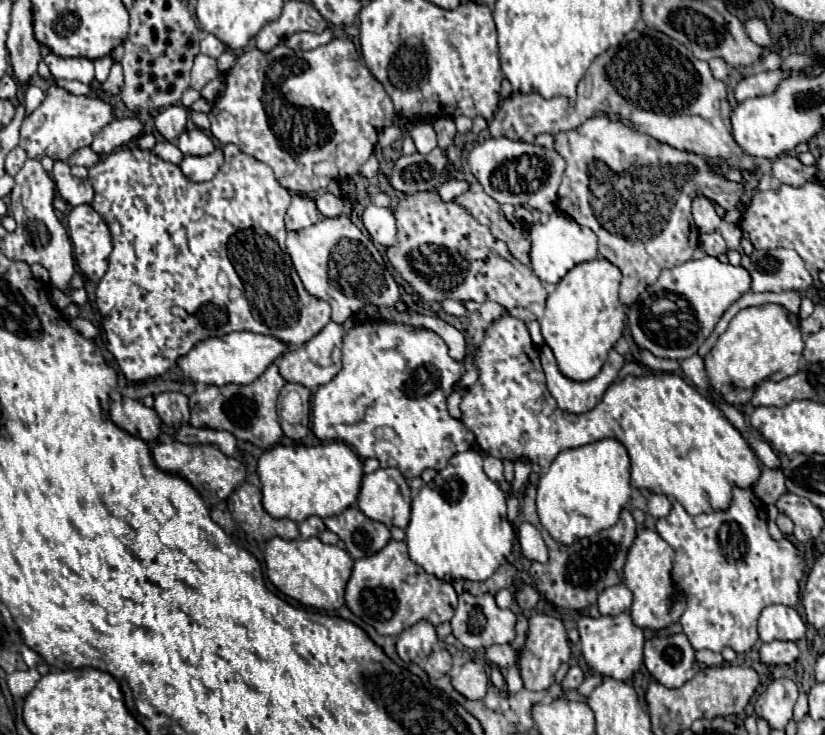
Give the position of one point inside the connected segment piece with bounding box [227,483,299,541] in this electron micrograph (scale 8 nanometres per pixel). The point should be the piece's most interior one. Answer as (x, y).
(245, 505)

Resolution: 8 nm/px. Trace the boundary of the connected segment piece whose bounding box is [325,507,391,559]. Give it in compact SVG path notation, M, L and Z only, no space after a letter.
M349 507L339 517L325 519L325 525L345 543L353 559L375 555L375 551L381 551L391 541L389 527L379 523L377 531L377 521L369 519L357 507Z

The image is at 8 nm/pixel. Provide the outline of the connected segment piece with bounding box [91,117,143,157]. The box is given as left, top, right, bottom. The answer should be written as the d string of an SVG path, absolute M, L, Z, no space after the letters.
M127 117L127 119L113 119L103 131L93 139L91 149L95 153L111 155L111 151L117 151L121 147L127 147L131 141L139 139L143 133L143 125L137 117Z

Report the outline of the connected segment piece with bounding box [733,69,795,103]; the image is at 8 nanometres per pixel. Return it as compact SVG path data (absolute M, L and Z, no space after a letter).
M775 69L775 71L761 71L755 75L747 75L743 77L737 87L735 87L735 99L737 103L751 99L751 97L759 97L759 95L771 95L775 93L775 89L779 87L779 83L787 77L795 75L793 71L787 69Z

